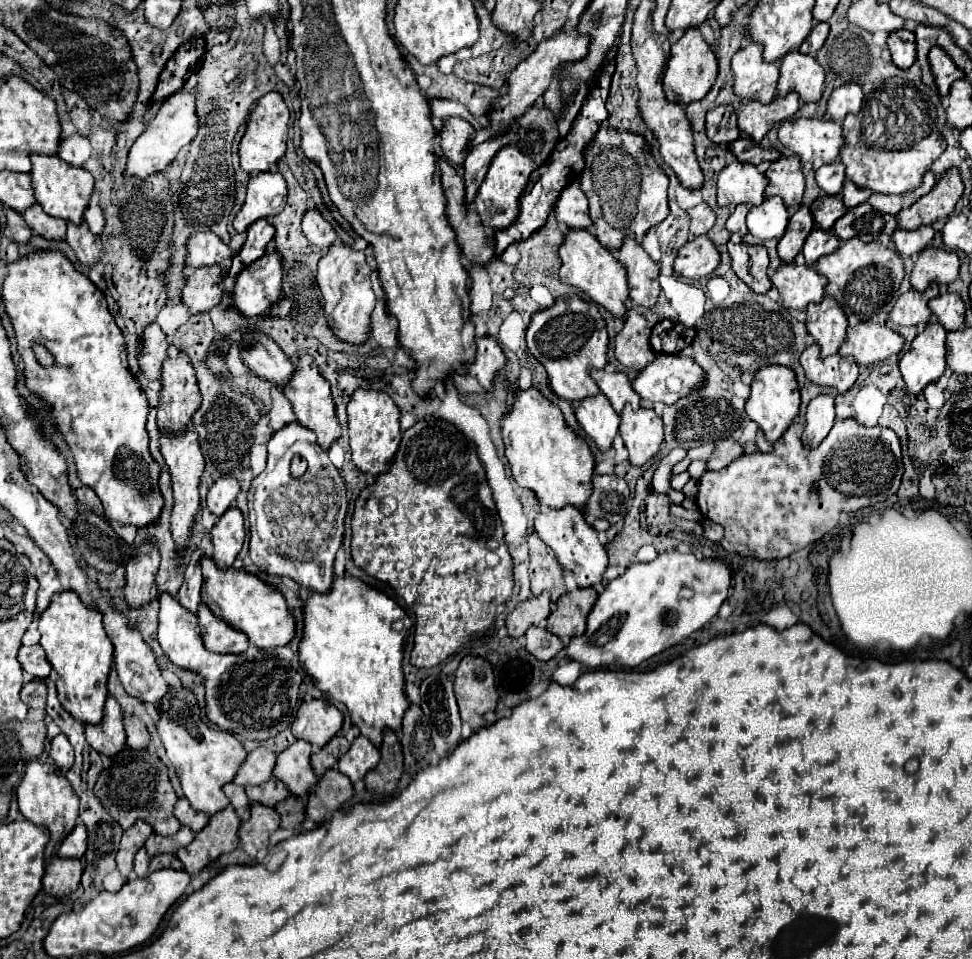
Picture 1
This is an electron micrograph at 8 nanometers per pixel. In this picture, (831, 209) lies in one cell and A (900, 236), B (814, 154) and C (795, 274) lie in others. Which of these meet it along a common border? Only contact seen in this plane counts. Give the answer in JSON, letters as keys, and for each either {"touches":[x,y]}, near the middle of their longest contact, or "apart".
{"A":"apart","B":"apart","C":"apart"}

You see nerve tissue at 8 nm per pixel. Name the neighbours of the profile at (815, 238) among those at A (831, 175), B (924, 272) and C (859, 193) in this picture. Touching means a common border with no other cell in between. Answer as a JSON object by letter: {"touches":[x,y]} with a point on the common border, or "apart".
{"A":"apart","B":"apart","C":"apart"}

